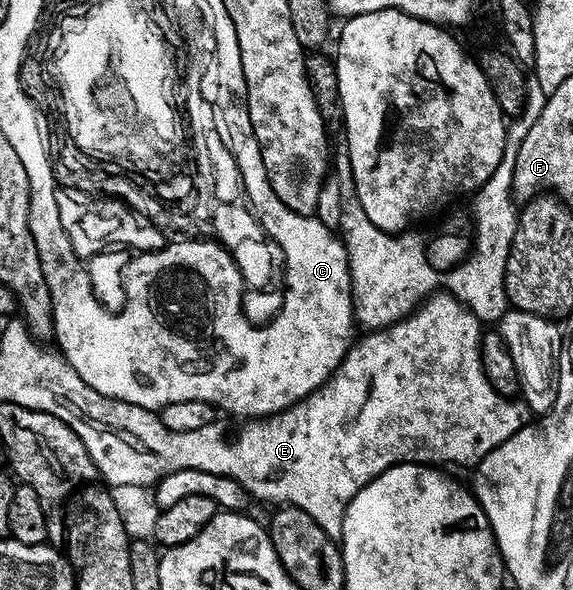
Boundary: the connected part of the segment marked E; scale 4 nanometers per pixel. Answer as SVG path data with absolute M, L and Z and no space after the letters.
M446 290L436 291L405 319L398 320L396 324L390 324L388 328L371 330L363 334L367 336L360 335L352 343L335 373L318 390L310 392L305 399L296 402L292 408L287 408L284 412L278 412L272 416L248 419L246 422L240 423L243 424L240 428L226 428L222 422L216 422L209 426L201 426L197 430L179 432L179 471L192 468L235 479L247 492L248 497L255 499L256 496L259 500L268 500L271 506L284 504L297 506L301 510L305 510L305 514L309 514L309 518L313 518L313 522L317 522L317 526L321 526L321 530L325 530L325 534L329 534L331 540L342 541L343 519L349 502L366 484L373 482L373 478L377 478L385 470L398 464L425 464L428 466L468 464L468 466L474 466L483 461L485 454L489 454L489 450L497 450L497 446L501 446L501 442L505 442L510 436L517 434L517 430L523 428L525 423L524 405L522 403L519 403L520 405L514 404L517 403L514 399L499 394L485 376L485 370L482 369L481 329L479 330L479 328L481 328L481 322L456 296Z

